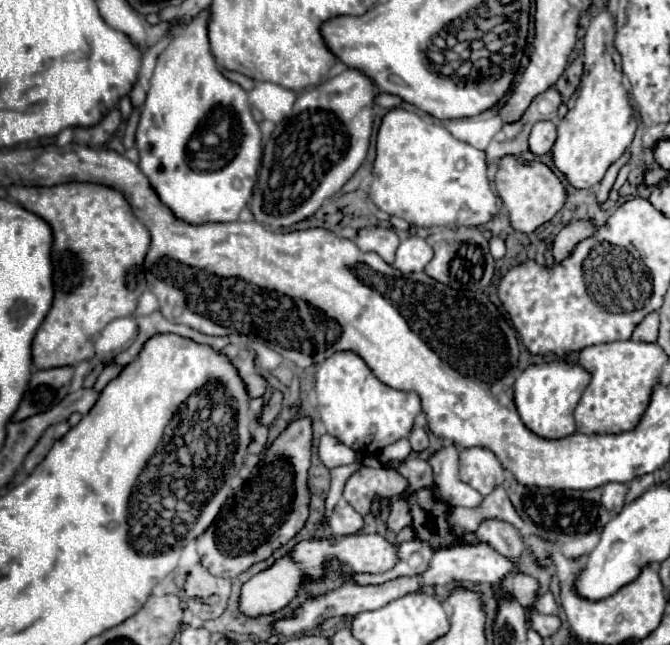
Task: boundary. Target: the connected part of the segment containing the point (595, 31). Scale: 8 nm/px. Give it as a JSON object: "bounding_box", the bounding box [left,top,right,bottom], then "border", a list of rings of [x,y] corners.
{"bounding_box":[551,9,637,189],"border":[[[605,9],[589,21],[587,35],[583,39],[585,71],[577,91],[567,101],[567,117],[557,125],[559,135],[551,151],[553,161],[557,169],[569,179],[569,183],[577,189],[597,185],[603,179],[607,167],[615,163],[631,145],[637,129],[633,107],[629,103],[627,89],[623,87],[623,73],[615,69],[615,63],[611,59],[613,37],[615,21],[609,9]]]}

